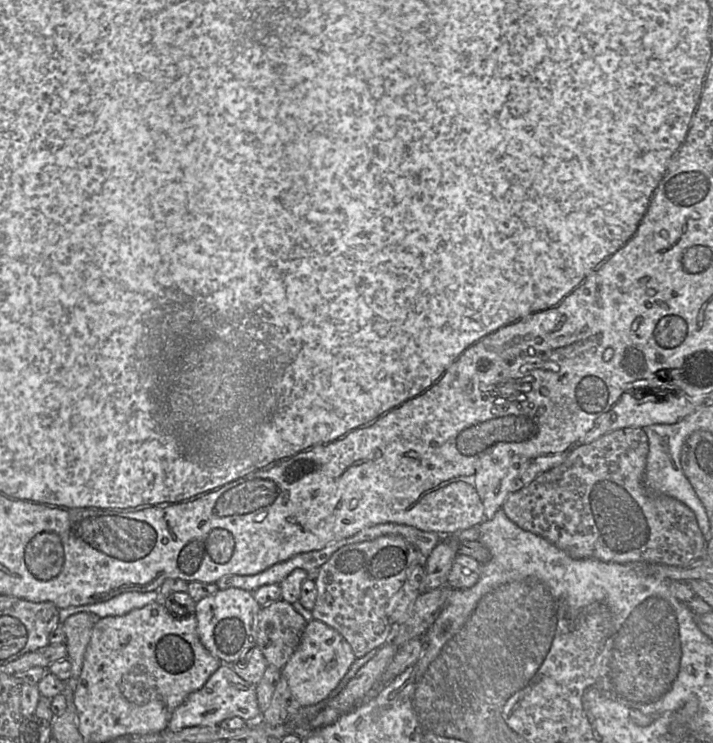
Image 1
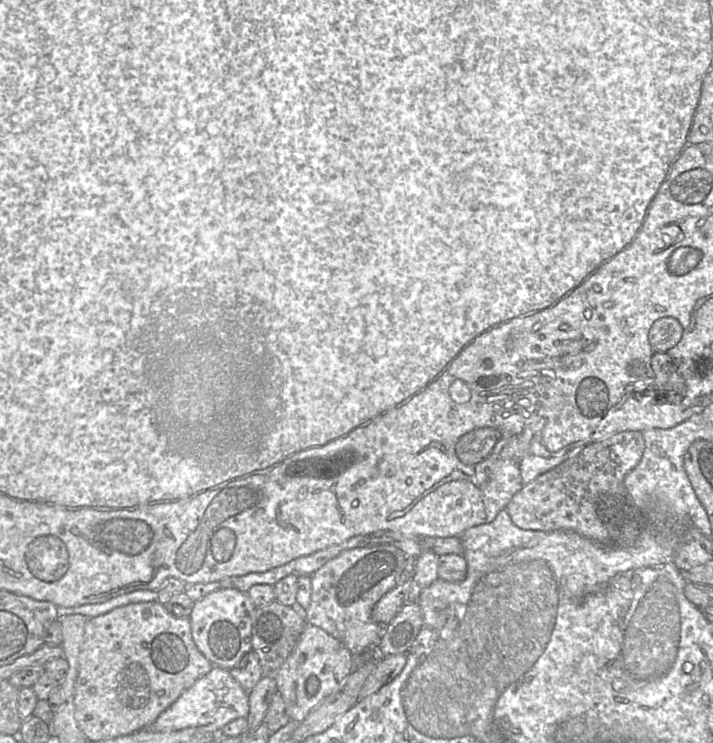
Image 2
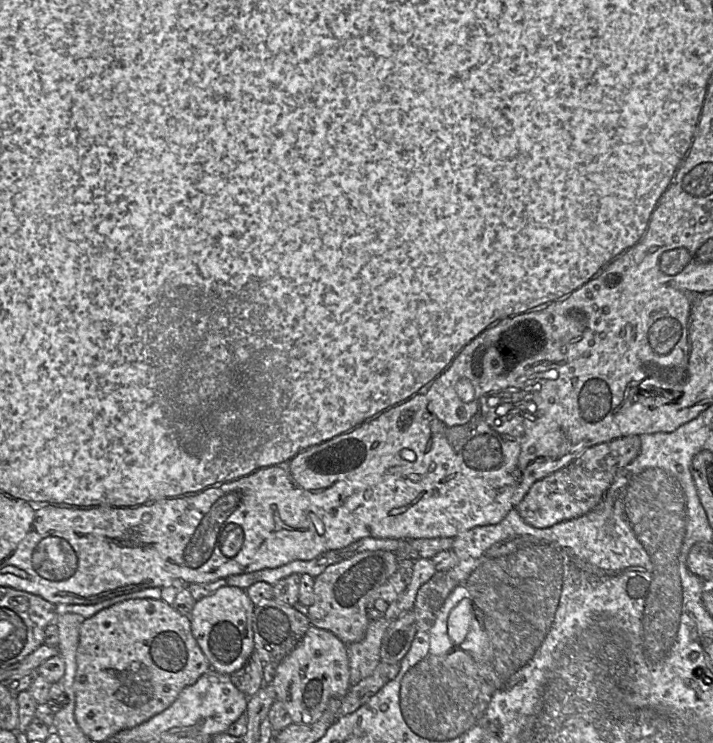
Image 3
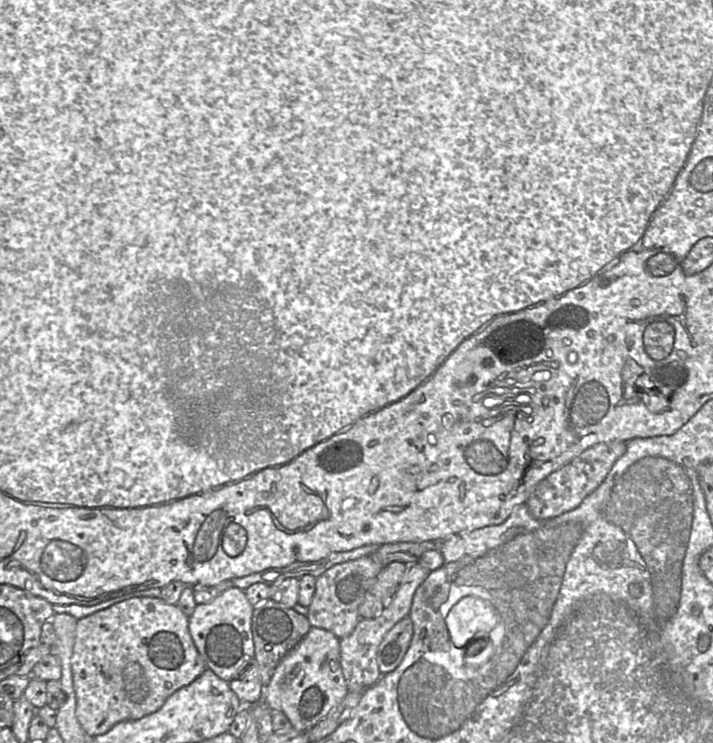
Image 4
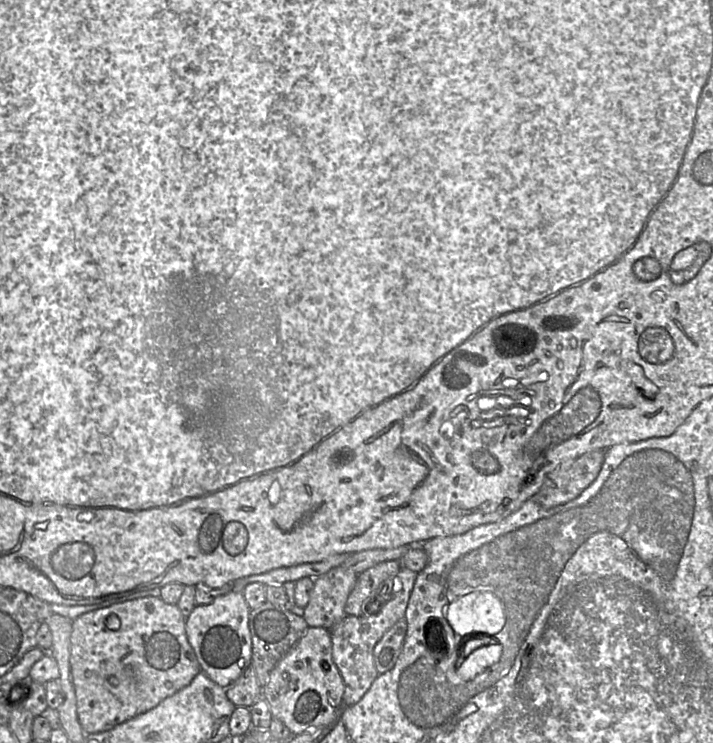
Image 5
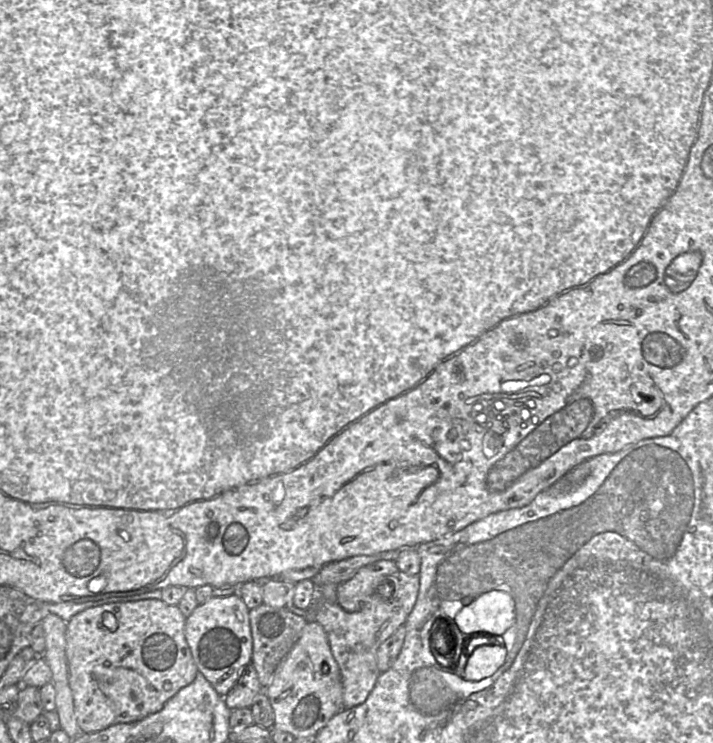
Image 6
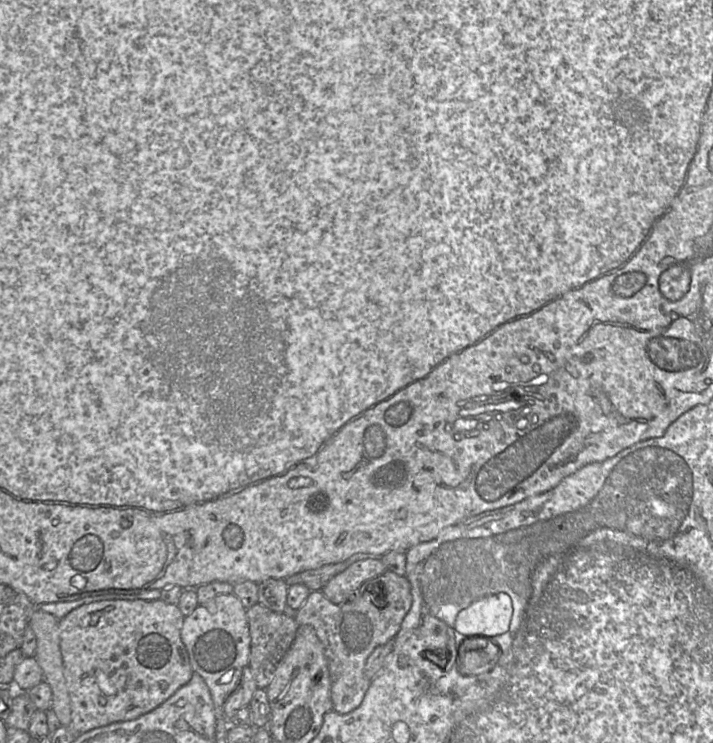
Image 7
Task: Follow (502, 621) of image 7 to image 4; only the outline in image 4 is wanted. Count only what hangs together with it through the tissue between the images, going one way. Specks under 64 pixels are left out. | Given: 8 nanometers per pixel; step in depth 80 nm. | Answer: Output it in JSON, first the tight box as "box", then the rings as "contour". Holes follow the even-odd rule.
{"box":[445,596,499,647],"contour":[[[465,596],[450,609],[445,618],[451,642],[465,647],[479,636],[487,636],[499,622],[499,614],[486,600]]]}

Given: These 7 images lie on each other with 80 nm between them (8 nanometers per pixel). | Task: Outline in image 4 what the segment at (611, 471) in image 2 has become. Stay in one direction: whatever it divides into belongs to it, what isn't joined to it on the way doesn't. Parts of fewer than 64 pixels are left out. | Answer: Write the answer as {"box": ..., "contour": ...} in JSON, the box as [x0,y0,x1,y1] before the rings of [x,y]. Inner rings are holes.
{"box":[526,441,626,519],"contour":[[[623,441],[599,443],[552,472],[537,484],[526,501],[531,515],[536,519],[551,519],[578,507],[604,481],[626,448],[626,442]]]}

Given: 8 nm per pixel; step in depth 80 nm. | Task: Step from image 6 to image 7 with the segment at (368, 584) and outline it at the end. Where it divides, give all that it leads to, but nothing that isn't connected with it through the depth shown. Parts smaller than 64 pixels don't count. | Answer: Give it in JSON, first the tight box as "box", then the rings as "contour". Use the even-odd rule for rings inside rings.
{"box":[321,557,386,604],"contour":[[[380,557],[363,558],[330,579],[321,591],[332,603],[343,604],[352,600],[365,584],[386,571]]]}

